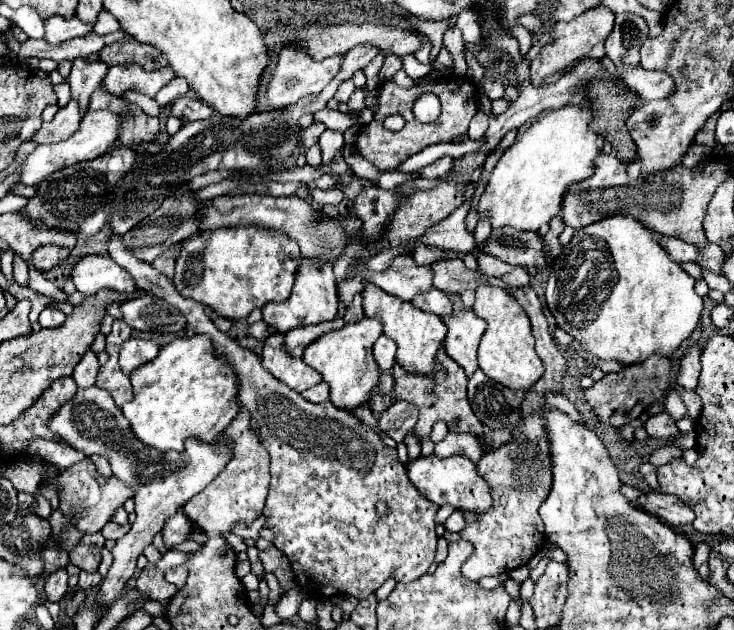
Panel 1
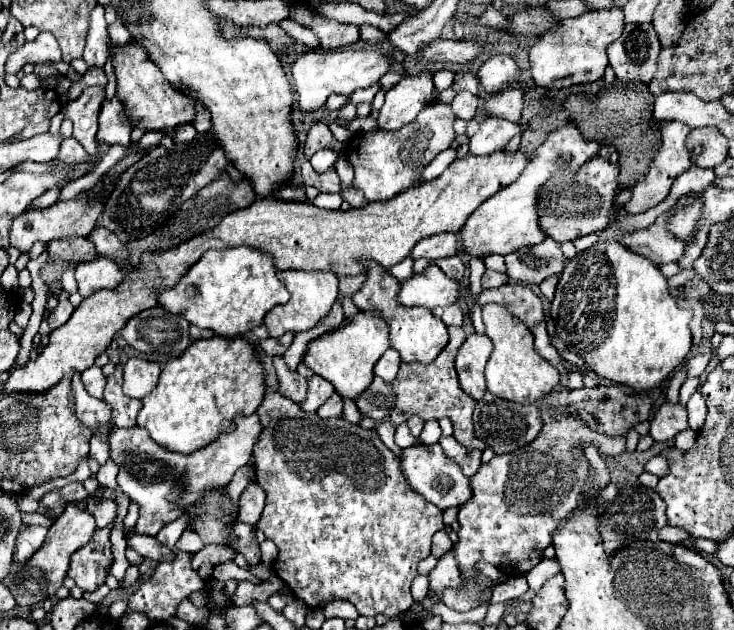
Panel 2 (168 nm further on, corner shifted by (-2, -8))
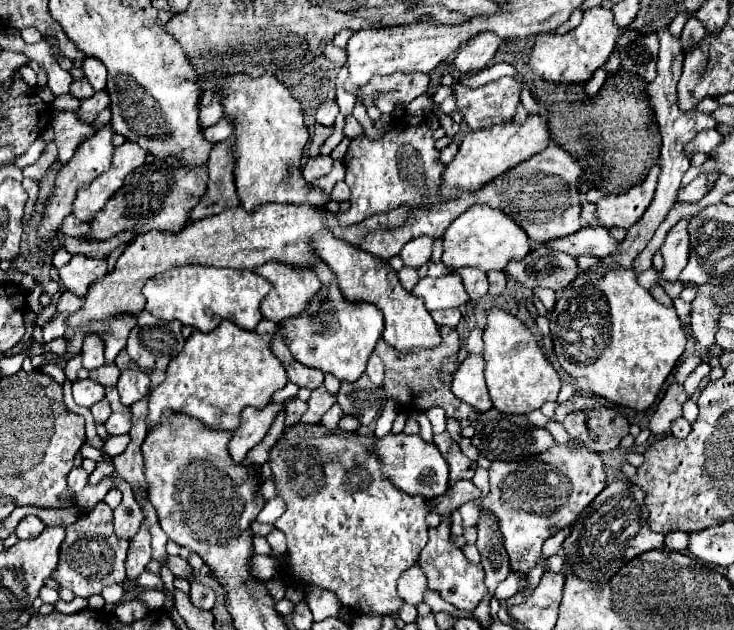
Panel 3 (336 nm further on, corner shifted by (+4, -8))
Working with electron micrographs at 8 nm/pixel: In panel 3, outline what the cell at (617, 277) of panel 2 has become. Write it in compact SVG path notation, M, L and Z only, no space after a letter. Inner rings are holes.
M612 268L612 272L602 278L590 270L586 276L578 274L578 278L566 290L562 290L548 318L558 364L574 380L578 390L604 398L616 406L644 412L654 404L664 380L682 356L686 348L686 334L676 310L672 306L658 304L648 290L638 286L636 278L638 276L634 270L620 268Z

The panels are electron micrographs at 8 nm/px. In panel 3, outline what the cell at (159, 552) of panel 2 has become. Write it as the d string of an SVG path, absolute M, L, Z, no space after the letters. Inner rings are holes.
M170 556L168 566L170 566L172 574L178 576L178 578L186 578L186 580L192 580L192 578L194 578L194 570L192 570L190 564L188 564L186 560L182 560L180 556Z

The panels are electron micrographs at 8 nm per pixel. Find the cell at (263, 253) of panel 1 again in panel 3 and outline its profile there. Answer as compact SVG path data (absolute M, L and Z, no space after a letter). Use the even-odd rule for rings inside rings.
M182 266L154 276L144 286L146 312L160 320L180 320L184 326L192 326L200 332L212 332L222 320L232 320L244 330L254 330L262 320L260 302L272 290L268 280L256 276L250 270L230 268L202 268Z

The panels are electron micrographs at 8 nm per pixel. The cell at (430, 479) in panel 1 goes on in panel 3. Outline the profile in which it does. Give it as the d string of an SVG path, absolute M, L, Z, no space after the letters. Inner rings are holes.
M386 434L384 438L376 438L376 456L382 462L382 474L396 488L406 494L420 494L424 498L440 496L448 490L448 464L440 456L438 448L432 442L424 442L418 434L406 436L402 434Z

